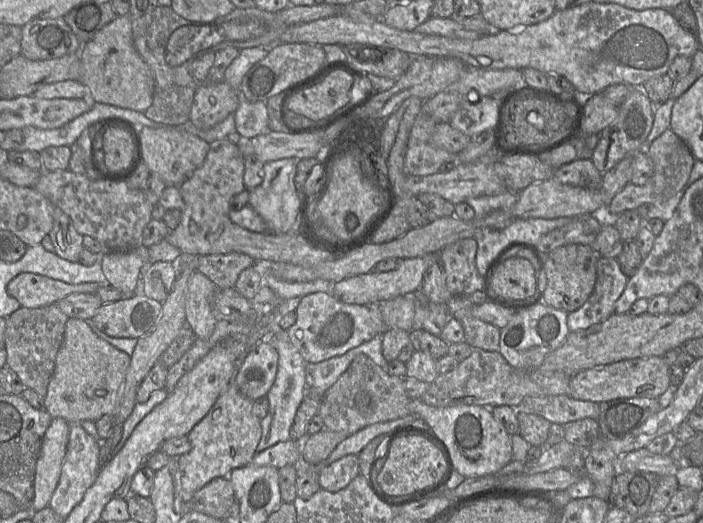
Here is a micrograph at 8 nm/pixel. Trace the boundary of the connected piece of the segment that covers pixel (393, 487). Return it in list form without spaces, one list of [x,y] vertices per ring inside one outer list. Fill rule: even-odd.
[[[418,435],[398,437],[392,442],[377,475],[380,498],[405,498],[425,493],[441,483],[445,470],[446,461],[442,453],[426,438]]]

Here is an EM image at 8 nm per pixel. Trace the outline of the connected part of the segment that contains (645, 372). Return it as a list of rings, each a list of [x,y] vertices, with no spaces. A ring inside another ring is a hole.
[[[661,356],[621,360],[585,369],[571,377],[568,394],[577,400],[602,403],[619,398],[648,397],[658,399],[669,387],[668,365]]]

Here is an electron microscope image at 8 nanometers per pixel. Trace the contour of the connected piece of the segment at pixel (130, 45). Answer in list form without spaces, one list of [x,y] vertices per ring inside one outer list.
[[[130,14],[118,15],[90,41],[83,43],[79,57],[80,81],[87,87],[88,97],[93,103],[105,103],[138,112],[145,112],[151,106],[155,87],[154,77],[135,48]]]

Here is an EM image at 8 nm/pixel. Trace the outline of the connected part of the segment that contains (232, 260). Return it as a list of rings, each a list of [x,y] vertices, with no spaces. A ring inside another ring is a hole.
[[[239,252],[201,255],[196,258],[196,270],[220,289],[234,288],[239,274],[255,264],[251,256]]]

